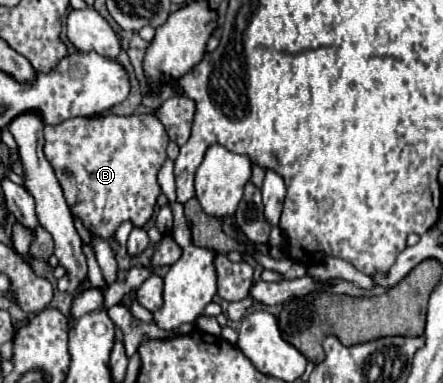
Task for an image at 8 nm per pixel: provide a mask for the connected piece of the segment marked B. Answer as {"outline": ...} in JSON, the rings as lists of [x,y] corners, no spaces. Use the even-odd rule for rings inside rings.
{"outline":[[[106,115],[100,119],[74,117],[58,125],[46,125],[44,139],[44,155],[56,169],[58,181],[64,189],[64,197],[72,213],[76,213],[92,233],[110,239],[122,221],[130,219],[136,227],[142,227],[152,217],[156,197],[160,195],[156,175],[166,161],[166,145],[170,141],[164,125],[158,121],[156,115]]]}

